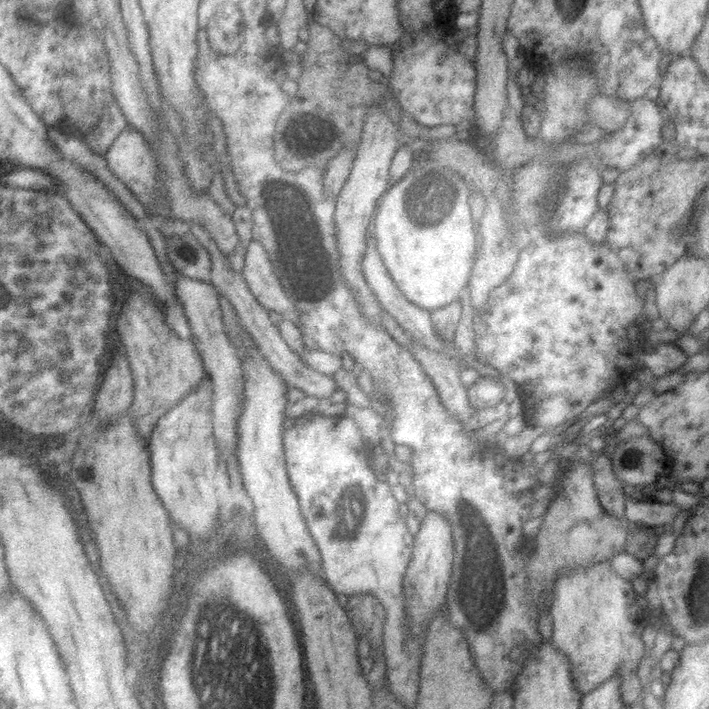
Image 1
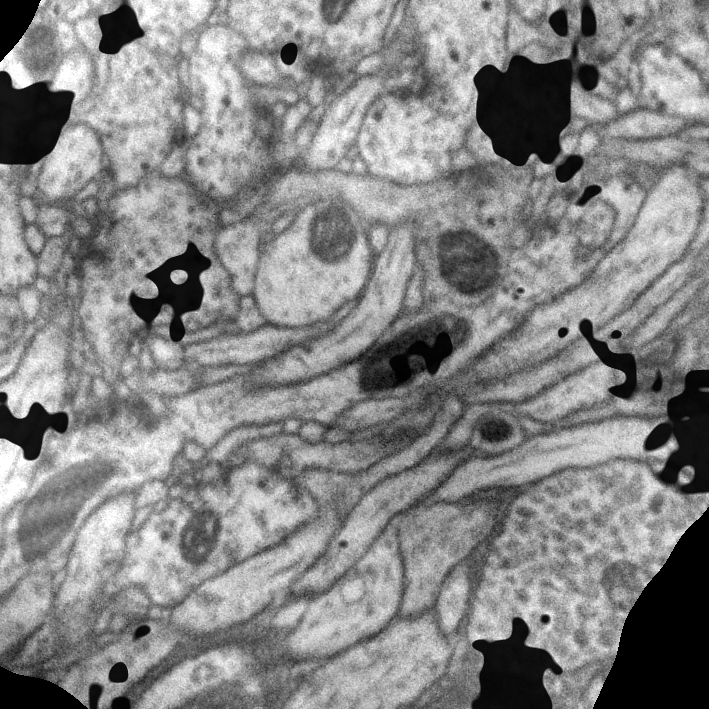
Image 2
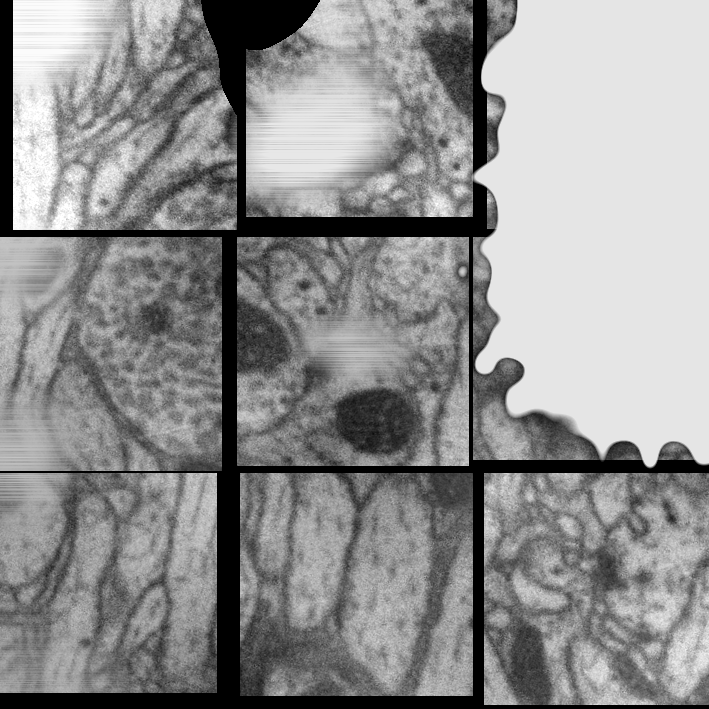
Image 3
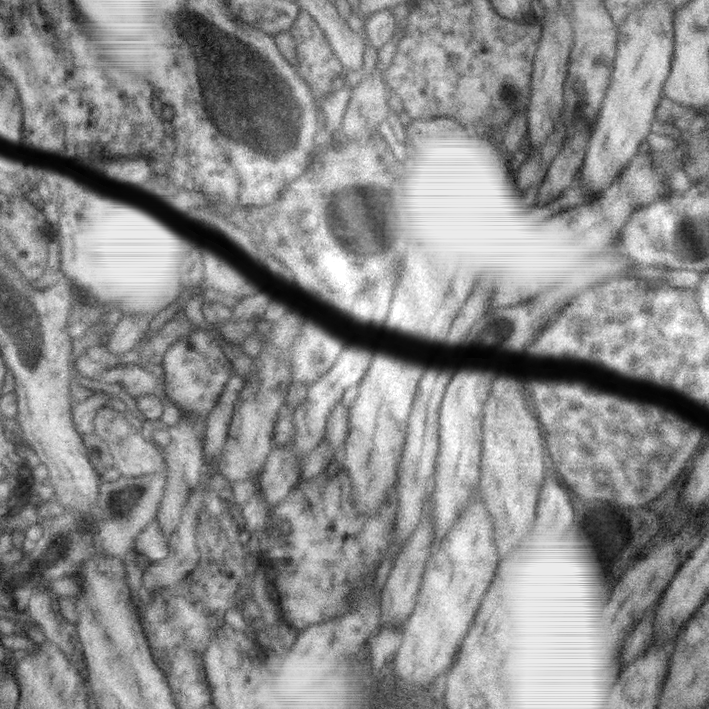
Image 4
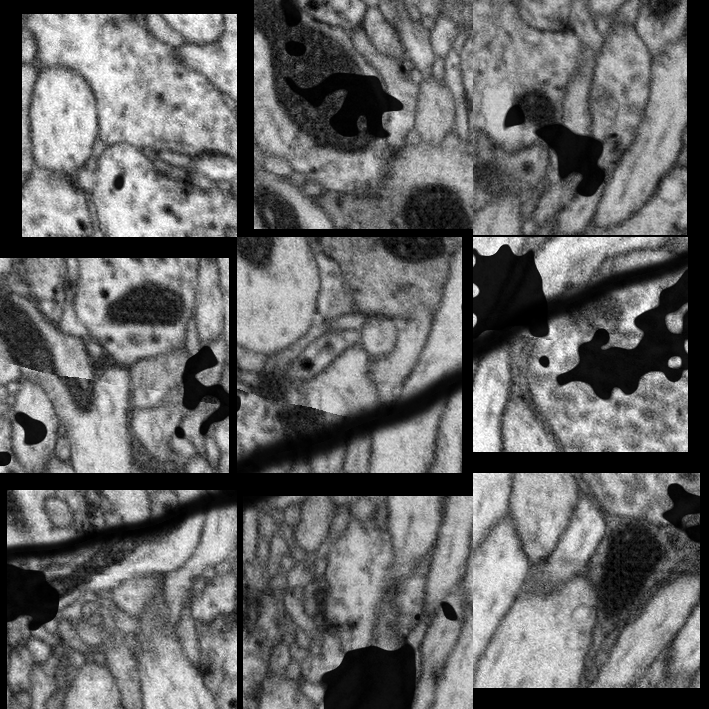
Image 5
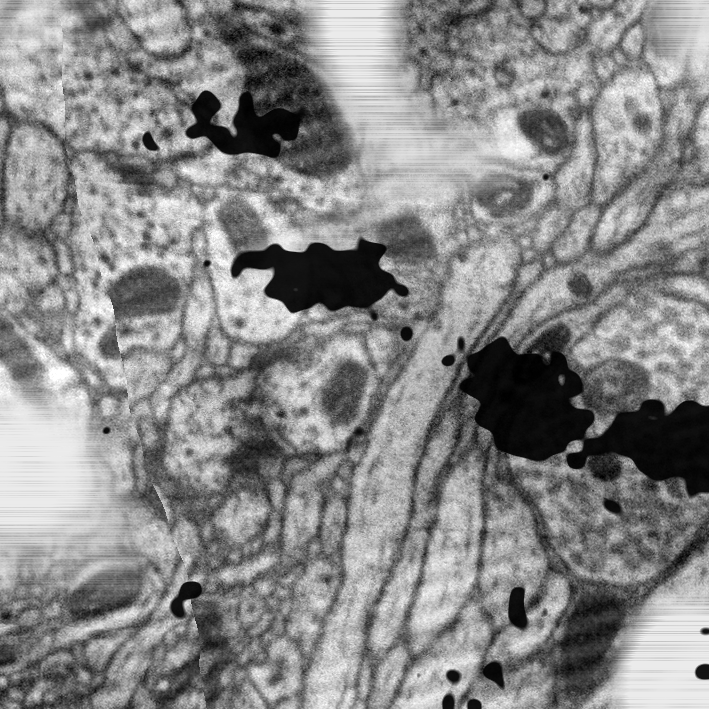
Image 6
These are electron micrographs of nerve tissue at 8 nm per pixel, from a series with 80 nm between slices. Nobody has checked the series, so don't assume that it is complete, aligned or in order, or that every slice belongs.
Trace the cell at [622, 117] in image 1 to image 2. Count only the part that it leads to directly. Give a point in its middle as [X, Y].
[258, 67]

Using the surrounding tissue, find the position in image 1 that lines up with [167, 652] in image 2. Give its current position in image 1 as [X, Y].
[307, 627]

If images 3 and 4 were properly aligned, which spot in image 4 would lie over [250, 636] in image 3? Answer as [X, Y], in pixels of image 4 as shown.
[364, 655]

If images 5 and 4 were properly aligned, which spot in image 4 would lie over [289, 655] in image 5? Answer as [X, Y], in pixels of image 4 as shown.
[238, 624]

